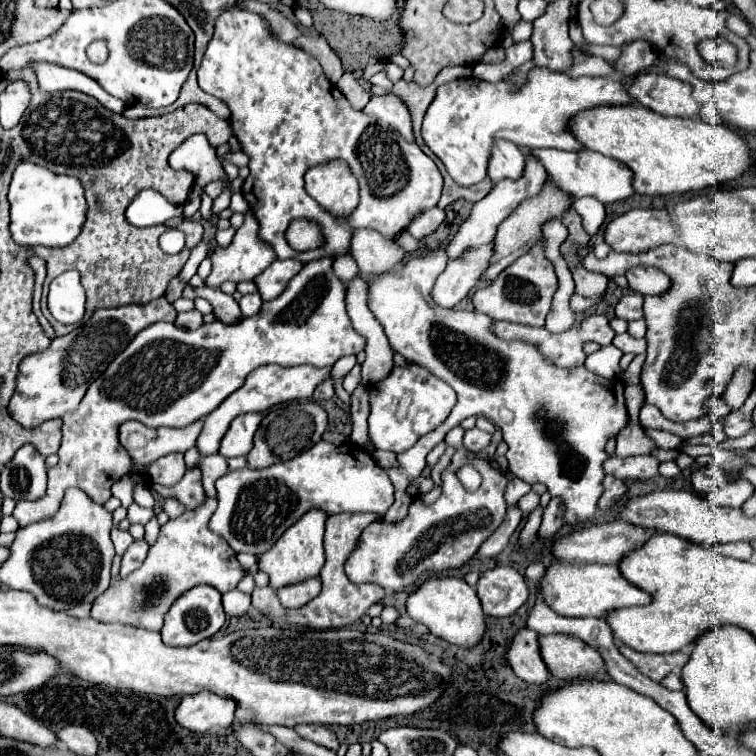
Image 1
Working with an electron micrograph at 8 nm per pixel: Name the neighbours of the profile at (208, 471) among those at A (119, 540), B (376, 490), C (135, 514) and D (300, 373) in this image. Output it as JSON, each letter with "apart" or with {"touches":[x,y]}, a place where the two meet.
{"A":"apart","B":{"touches":[216,481]},"C":"apart","D":{"touches":[209,454]}}

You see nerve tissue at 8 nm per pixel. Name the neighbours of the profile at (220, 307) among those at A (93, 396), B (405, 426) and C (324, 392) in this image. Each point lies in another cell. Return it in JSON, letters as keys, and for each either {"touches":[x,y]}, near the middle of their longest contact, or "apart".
{"A":{"touches":[228,323]},"B":"apart","C":"apart"}

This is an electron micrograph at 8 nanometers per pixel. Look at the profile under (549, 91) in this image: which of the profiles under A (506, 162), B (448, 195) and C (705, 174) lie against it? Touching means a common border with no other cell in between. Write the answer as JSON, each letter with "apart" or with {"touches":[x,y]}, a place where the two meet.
{"A":{"touches":[492,147]},"B":{"touches":[460,185]},"C":{"touches":[587,110]}}

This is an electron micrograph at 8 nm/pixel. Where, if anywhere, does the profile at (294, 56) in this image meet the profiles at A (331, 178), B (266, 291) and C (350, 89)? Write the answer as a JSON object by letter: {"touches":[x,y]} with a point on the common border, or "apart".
{"A":{"touches":[318,203]},"B":{"touches":[290,258]},"C":{"touches":[349,101]}}

